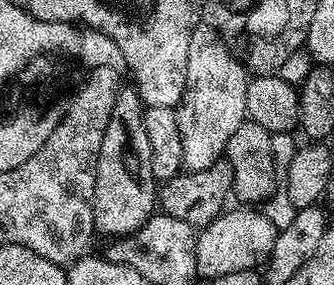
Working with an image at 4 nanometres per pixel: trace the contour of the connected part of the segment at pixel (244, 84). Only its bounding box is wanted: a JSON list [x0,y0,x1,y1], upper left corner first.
[175,25,250,171]

